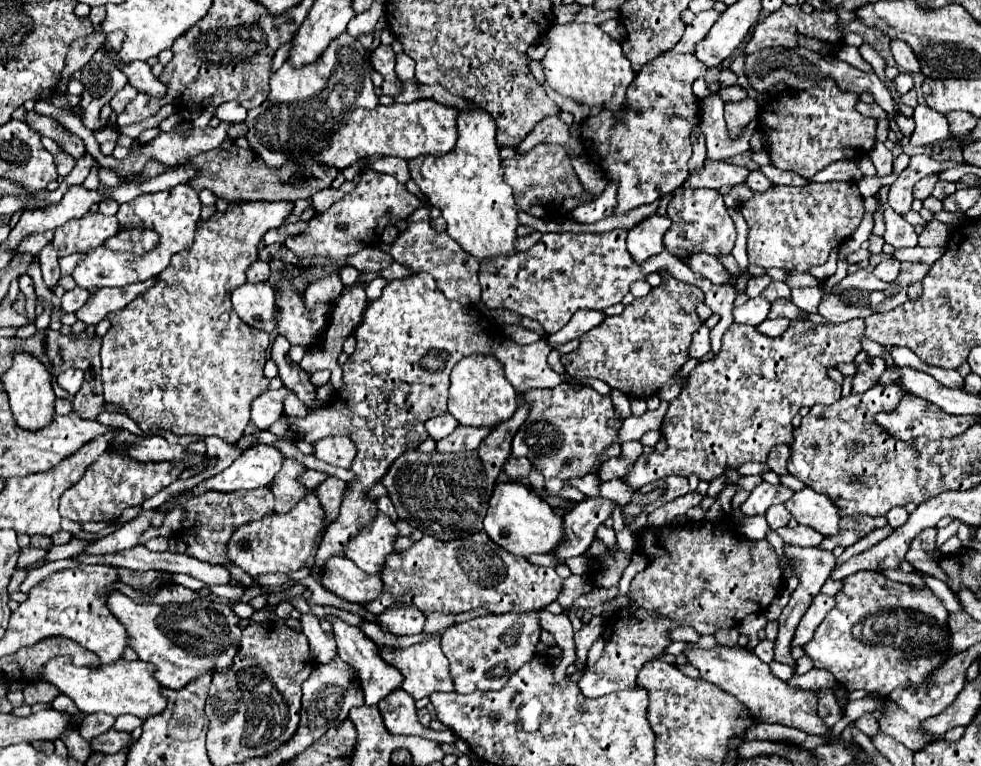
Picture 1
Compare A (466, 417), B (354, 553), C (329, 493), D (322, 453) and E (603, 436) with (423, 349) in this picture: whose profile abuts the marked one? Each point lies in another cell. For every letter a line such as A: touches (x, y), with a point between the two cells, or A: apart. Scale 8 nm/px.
A: touches (482, 354)
B: touches (359, 531)
C: touches (340, 505)
D: touches (346, 436)
E: touches (542, 387)

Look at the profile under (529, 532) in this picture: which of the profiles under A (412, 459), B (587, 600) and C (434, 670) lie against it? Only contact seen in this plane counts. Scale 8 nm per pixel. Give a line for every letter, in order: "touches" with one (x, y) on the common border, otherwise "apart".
A: touches (487, 506)
B: apart
C: apart

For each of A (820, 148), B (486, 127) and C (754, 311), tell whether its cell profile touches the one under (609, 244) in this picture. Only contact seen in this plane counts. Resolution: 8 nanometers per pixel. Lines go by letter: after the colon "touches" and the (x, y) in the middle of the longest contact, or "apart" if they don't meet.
A: apart
B: touches (499, 256)
C: touches (732, 314)

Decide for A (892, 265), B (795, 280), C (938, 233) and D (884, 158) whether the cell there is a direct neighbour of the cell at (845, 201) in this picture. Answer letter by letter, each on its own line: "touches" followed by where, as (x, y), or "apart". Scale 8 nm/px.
A: apart
B: touches (797, 271)
C: apart
D: apart

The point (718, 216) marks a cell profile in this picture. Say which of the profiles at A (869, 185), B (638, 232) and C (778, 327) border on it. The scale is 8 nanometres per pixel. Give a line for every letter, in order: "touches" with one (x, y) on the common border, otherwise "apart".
A: apart
B: touches (666, 231)
C: apart

